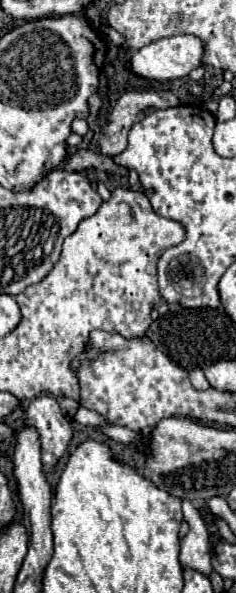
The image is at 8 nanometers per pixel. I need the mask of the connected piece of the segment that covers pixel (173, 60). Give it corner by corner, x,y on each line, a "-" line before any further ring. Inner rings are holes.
179,34
155,40
141,50
133,50
127,70
147,80
175,80
201,66
201,40
191,34

